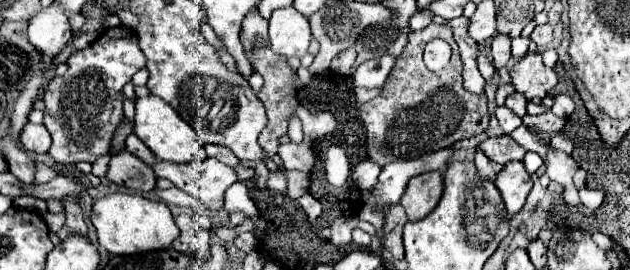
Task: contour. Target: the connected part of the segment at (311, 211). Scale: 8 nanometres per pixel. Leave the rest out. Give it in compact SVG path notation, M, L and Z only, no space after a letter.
M305 192L301 198L297 198L297 202L299 202L299 206L305 210L309 222L313 222L313 220L321 214L321 210L323 210L323 208L321 208L321 202L315 200L309 192Z

